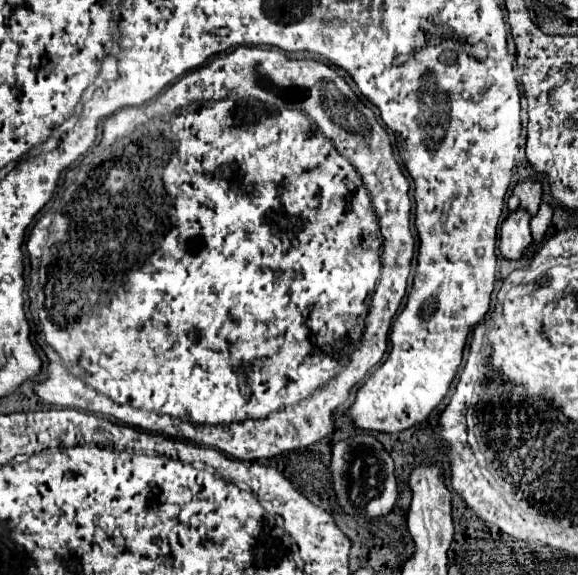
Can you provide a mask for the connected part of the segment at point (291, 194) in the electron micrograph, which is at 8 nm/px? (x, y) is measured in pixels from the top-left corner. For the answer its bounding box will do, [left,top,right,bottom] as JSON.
[29,46,415,460]

